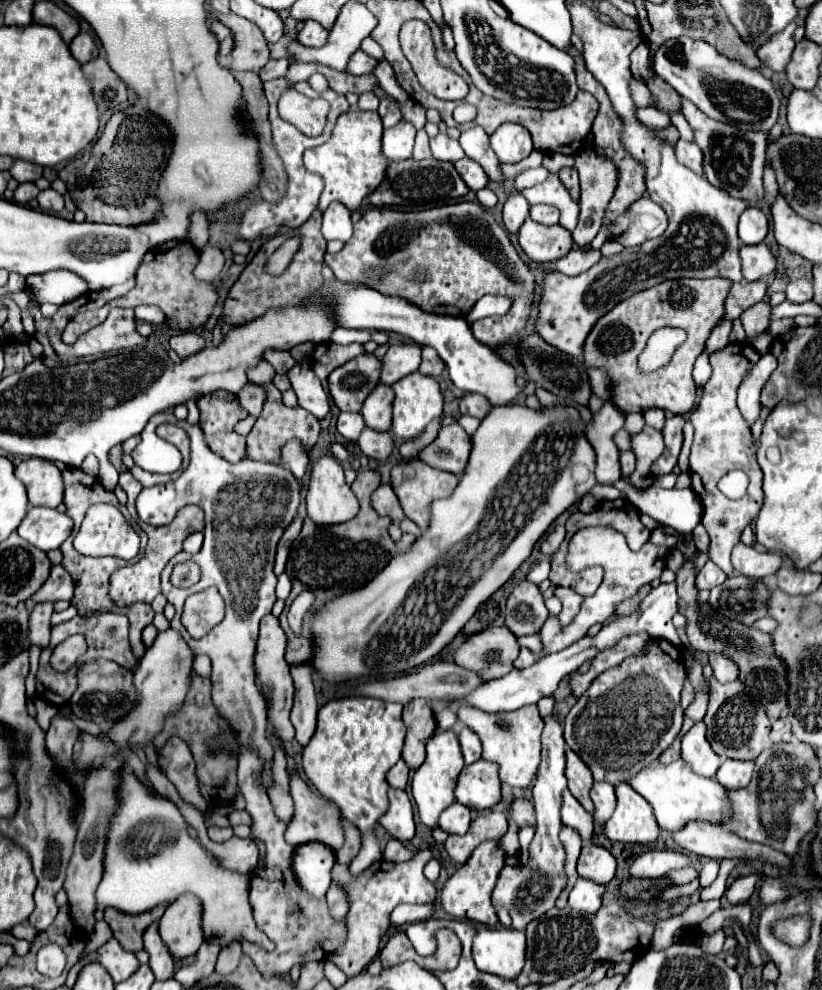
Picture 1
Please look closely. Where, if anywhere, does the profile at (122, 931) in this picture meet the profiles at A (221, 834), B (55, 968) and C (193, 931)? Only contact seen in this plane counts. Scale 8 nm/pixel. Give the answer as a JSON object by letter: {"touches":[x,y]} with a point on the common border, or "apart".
{"A":"apart","B":"apart","C":{"touches":[164,912]}}

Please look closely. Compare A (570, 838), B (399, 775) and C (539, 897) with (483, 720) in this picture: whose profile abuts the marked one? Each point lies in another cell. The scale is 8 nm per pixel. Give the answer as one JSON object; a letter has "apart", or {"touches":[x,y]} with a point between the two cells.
{"A":"apart","B":"apart","C":{"touches":[540,755]}}

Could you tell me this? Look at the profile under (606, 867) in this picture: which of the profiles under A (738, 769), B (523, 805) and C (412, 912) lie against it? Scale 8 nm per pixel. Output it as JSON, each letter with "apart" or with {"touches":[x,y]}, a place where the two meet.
{"A":"apart","B":"apart","C":"apart"}

